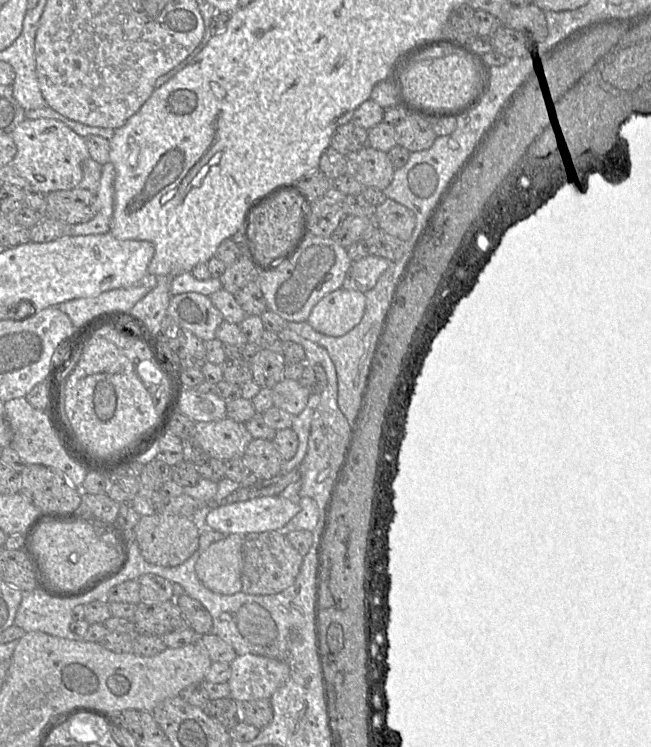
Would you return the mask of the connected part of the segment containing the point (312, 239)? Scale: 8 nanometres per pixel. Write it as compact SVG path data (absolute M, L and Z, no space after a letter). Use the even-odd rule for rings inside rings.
M310 233L285 267L272 272L256 272L255 280L266 299L268 310L278 314L287 322L305 322L313 307L324 296L343 287L351 264L347 248L332 237L321 237Z

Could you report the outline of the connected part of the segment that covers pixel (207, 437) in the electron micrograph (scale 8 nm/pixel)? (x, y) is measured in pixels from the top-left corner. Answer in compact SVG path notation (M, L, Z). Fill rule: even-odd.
M228 417L209 422L195 422L192 436L204 454L223 461L242 458L253 439L245 423Z

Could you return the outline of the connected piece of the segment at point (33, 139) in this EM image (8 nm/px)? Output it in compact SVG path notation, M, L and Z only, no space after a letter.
M25 118L11 136L17 147L11 164L32 187L43 194L78 187L83 178L83 163L90 157L84 137L64 123L49 118Z

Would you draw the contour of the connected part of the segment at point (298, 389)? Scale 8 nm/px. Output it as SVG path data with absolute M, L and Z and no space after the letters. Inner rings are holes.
M281 379L272 388L274 406L292 415L298 415L305 408L310 393L298 380Z

